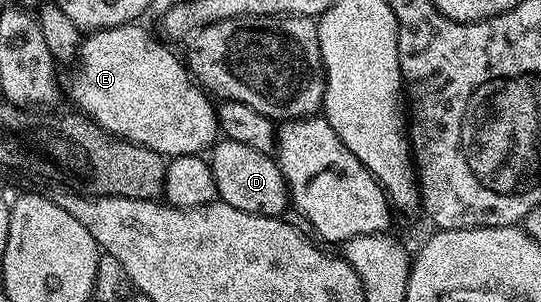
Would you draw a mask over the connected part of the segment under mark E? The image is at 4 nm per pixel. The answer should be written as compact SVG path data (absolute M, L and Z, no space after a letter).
M139 24L96 30L82 39L77 63L79 71L71 82L71 98L78 109L92 118L108 134L144 146L153 152L176 158L182 154L202 155L210 151L220 137L219 115L212 99L193 81L186 65L167 46L162 46Z

